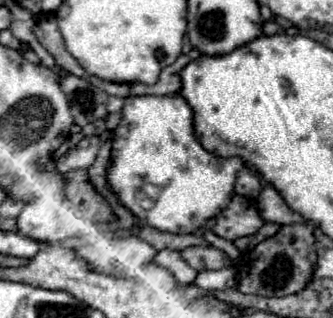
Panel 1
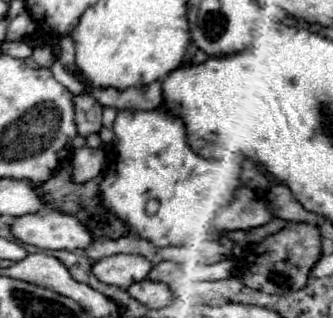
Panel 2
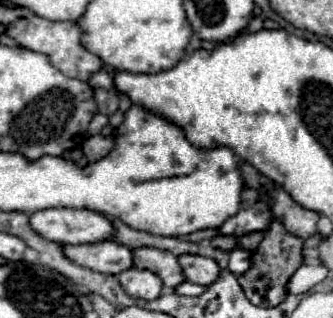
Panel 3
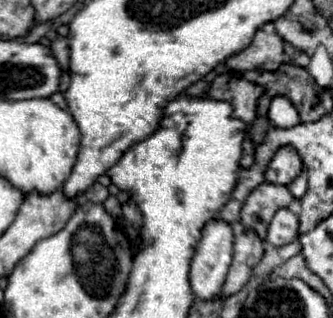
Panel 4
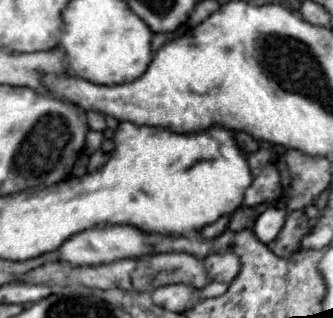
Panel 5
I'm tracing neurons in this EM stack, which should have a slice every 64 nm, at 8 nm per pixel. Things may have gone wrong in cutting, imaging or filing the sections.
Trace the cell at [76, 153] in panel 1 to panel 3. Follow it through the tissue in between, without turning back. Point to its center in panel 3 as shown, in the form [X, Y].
[96, 147]

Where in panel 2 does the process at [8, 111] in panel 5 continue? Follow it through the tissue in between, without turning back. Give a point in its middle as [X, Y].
[13, 116]

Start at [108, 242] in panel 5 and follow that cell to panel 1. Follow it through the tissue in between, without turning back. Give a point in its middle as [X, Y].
[47, 221]

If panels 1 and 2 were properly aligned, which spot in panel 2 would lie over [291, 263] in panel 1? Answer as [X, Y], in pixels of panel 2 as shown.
[300, 261]

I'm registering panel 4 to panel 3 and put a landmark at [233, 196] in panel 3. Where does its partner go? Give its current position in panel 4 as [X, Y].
[217, 107]

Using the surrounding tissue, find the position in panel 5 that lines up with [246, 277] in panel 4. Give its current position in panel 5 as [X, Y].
[106, 286]

